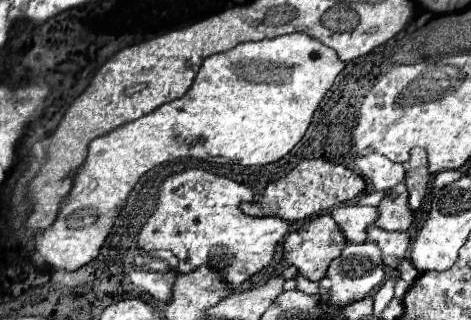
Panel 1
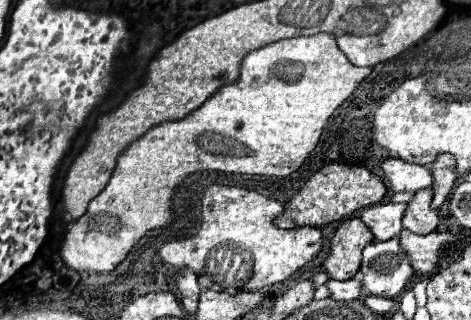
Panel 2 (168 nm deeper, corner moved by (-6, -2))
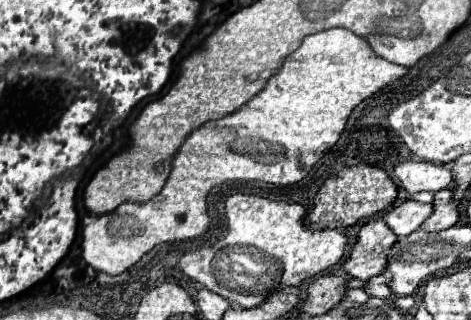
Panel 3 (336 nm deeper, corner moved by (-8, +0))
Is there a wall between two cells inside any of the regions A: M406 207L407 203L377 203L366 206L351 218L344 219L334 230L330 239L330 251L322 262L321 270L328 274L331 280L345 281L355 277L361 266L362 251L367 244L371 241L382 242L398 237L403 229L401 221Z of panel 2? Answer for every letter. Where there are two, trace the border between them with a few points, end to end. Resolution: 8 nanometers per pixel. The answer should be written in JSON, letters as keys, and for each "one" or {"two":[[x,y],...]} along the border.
{"A":{"two":[[358,214],[358,218],[366,226],[373,240]]}}

